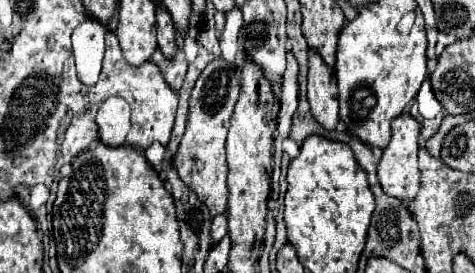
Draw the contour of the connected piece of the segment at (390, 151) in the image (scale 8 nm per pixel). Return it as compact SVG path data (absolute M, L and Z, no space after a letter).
M401 114L391 122L391 140L383 150L383 156L377 166L377 176L383 186L383 192L401 200L413 200L419 192L419 168L417 168L417 150L419 150L419 122L411 114Z

